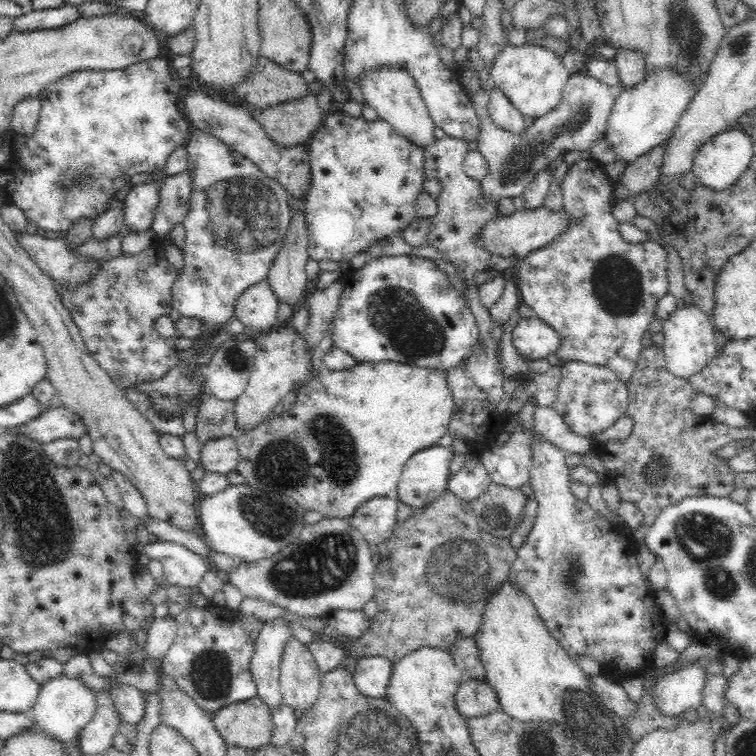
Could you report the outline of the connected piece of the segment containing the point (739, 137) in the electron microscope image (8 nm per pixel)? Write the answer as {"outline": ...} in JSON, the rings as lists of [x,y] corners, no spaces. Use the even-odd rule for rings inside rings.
{"outline":[[[732,128],[716,134],[714,138],[704,142],[699,150],[696,150],[691,172],[700,184],[707,186],[712,191],[726,190],[732,186],[748,168],[754,152],[751,138],[740,128]]]}

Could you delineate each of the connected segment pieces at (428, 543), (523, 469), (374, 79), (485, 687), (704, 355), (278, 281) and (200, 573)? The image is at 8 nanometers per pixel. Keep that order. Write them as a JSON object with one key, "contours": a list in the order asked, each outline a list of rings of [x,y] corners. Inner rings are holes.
{"contours":[[[[449,490],[444,491],[444,494],[441,494],[434,502],[427,504],[424,508],[420,508],[418,512],[412,512],[402,523],[398,523],[392,530],[392,536],[378,545],[378,550],[379,562],[375,566],[374,574],[377,613],[366,634],[358,637],[346,652],[347,656],[356,658],[356,660],[362,657],[383,656],[394,662],[400,660],[405,654],[422,647],[448,650],[449,646],[455,640],[473,637],[480,630],[480,625],[483,621],[483,610],[487,603],[487,596],[509,578],[512,563],[517,557],[517,549],[510,544],[509,538],[500,538],[483,531],[479,527],[477,514],[472,510],[468,501],[456,497],[456,495]]],[[[521,426],[512,430],[510,440],[506,444],[492,445],[490,450],[480,454],[491,482],[513,489],[529,482],[531,458],[531,436]]],[[[388,65],[366,69],[359,78],[359,87],[364,94],[365,104],[374,108],[380,120],[388,122],[398,134],[406,137],[410,143],[425,149],[437,139],[433,130],[436,127],[429,115],[427,106],[421,98],[414,77],[402,65]]],[[[463,678],[453,700],[458,713],[466,719],[481,717],[500,709],[498,695],[485,678]]],[[[694,305],[676,308],[662,327],[665,340],[661,349],[664,350],[666,367],[676,377],[689,380],[690,376],[700,373],[717,356],[712,319],[700,308]]],[[[292,209],[292,216],[288,230],[283,238],[282,246],[270,267],[267,274],[268,283],[271,290],[274,290],[280,303],[287,302],[292,309],[296,310],[301,302],[304,301],[309,291],[311,284],[307,279],[306,263],[308,256],[308,225],[306,225],[305,213],[300,210]]],[[[157,540],[139,546],[137,552],[160,561],[166,581],[182,588],[198,587],[202,578],[210,571],[208,563],[202,556],[177,542]]]]}

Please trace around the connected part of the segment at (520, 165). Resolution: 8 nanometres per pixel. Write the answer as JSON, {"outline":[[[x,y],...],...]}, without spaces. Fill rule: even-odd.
{"outline":[[[582,72],[574,73],[564,85],[562,100],[544,116],[535,118],[530,126],[525,126],[521,133],[516,134],[500,128],[488,116],[487,106],[493,87],[480,87],[471,98],[476,115],[480,119],[477,149],[489,164],[489,171],[480,184],[482,193],[494,201],[504,197],[520,196],[540,170],[554,165],[567,152],[588,150],[596,140],[602,139],[616,98],[616,91],[608,84],[593,76],[584,76]]]}

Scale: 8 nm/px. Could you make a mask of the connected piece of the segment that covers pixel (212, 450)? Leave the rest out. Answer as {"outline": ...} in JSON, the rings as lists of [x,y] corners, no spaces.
{"outline":[[[233,437],[210,440],[201,447],[198,464],[208,472],[228,474],[236,468],[239,461],[239,450]]]}

